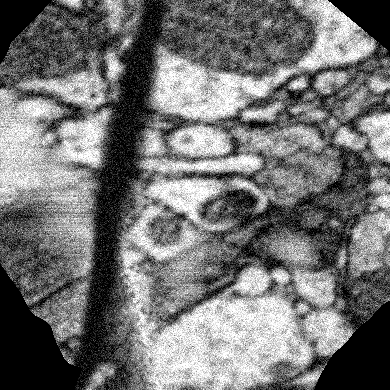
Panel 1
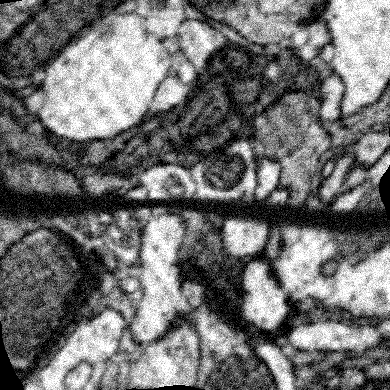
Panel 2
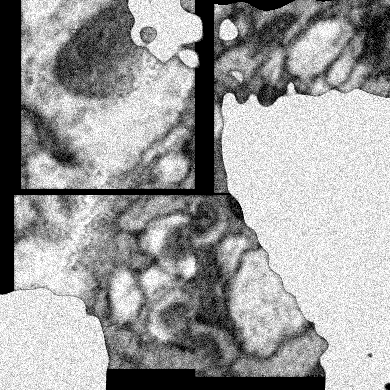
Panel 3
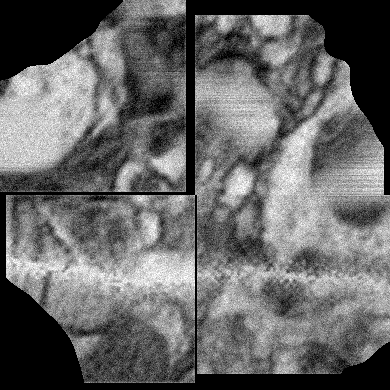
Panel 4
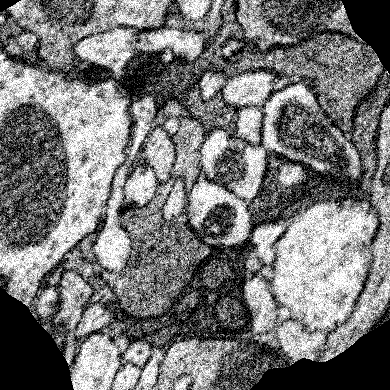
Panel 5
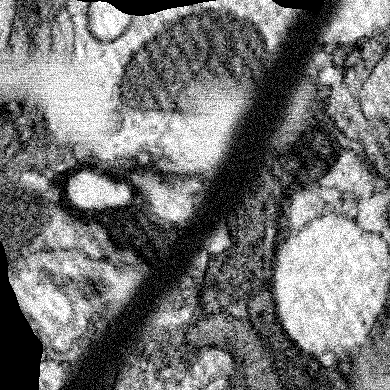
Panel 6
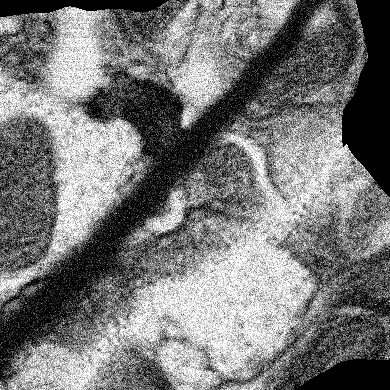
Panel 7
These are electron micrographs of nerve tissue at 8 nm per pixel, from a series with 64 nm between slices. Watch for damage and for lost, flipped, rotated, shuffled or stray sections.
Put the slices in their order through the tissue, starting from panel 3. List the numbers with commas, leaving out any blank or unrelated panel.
3, 5, 4, 7, 1, 2, 6

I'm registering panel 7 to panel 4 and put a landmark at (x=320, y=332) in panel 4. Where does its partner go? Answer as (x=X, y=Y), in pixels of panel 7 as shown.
(x=137, y=46)

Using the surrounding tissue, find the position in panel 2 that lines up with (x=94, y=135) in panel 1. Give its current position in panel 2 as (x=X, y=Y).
(x=172, y=323)

